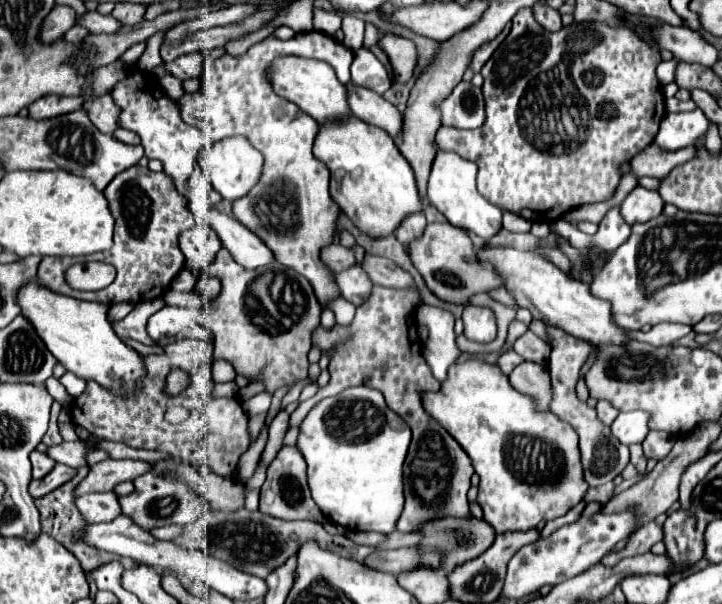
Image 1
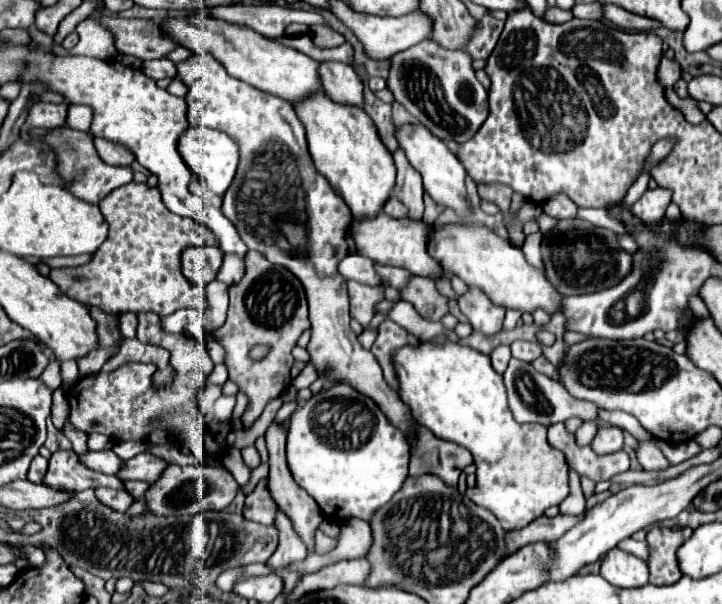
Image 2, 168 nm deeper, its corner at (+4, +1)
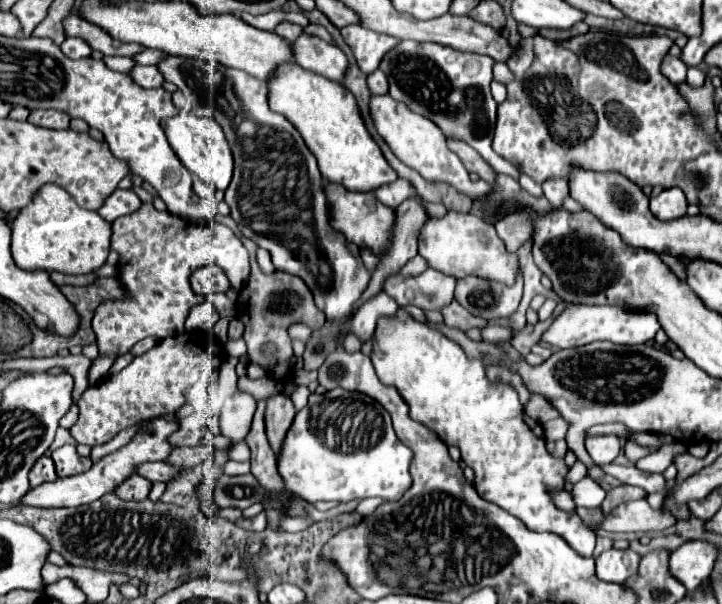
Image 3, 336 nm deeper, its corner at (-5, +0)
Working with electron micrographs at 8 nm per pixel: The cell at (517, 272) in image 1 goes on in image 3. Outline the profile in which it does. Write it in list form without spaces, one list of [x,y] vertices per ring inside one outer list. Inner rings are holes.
[[[448,210],[440,218],[430,216],[430,220],[422,224],[422,236],[418,236],[418,254],[422,254],[428,260],[430,268],[456,278],[480,276],[480,278],[512,284],[520,270],[518,256],[510,254],[504,248],[504,242],[498,238],[492,224],[484,222],[474,214],[456,212],[456,210]]]

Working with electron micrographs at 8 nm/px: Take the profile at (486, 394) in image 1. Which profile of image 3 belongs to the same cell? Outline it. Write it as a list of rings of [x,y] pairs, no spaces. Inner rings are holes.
[[[400,308],[394,316],[384,316],[382,320],[378,320],[370,358],[374,362],[376,374],[382,380],[382,384],[394,386],[402,396],[402,400],[408,404],[412,420],[424,424],[442,442],[460,448],[464,464],[474,470],[474,488],[484,500],[494,502],[502,510],[514,514],[530,530],[558,534],[570,544],[570,548],[574,548],[574,552],[580,552],[580,556],[586,558],[592,556],[596,546],[595,531],[586,528],[586,524],[582,524],[576,512],[564,512],[556,508],[546,492],[548,486],[564,488],[564,476],[568,468],[564,460],[556,460],[554,456],[548,454],[540,424],[536,422],[534,426],[530,424],[518,400],[518,394],[510,384],[488,382],[484,366],[478,360],[468,360],[464,350],[456,342],[448,340],[436,328],[416,322],[404,308]]]

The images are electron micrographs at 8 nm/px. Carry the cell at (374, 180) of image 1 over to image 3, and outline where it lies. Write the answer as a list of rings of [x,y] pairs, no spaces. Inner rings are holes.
[[[296,62],[282,64],[282,68],[274,72],[274,80],[268,80],[266,84],[272,112],[286,116],[286,120],[298,128],[306,146],[312,148],[318,168],[328,182],[342,184],[348,190],[368,192],[398,178],[384,160],[378,144],[370,138],[352,92],[342,84],[314,76],[314,72],[306,72]]]

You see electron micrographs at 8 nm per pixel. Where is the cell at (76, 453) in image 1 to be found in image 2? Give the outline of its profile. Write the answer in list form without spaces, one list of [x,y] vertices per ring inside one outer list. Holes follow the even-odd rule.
[[[87,449],[85,453],[77,455],[81,459],[81,465],[91,467],[93,471],[101,471],[107,475],[115,475],[121,467],[121,459],[113,455],[113,451],[91,451]]]

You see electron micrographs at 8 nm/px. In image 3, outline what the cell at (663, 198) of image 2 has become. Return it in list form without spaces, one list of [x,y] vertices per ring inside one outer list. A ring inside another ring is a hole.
[[[666,188],[658,196],[650,198],[650,210],[662,222],[686,216],[686,208],[688,202],[680,188]]]

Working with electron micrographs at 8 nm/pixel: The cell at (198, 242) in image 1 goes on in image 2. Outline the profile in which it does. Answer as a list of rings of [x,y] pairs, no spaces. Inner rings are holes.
[[[187,247],[181,255],[183,275],[191,283],[199,287],[207,287],[207,283],[215,279],[221,261],[223,261],[223,253],[217,247]]]

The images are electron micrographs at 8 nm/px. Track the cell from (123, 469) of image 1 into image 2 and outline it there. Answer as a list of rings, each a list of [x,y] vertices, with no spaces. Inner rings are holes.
[[[139,453],[125,461],[125,467],[121,467],[121,475],[117,475],[123,483],[131,479],[139,479],[145,483],[153,483],[159,479],[161,471],[167,467],[167,463],[151,453]]]

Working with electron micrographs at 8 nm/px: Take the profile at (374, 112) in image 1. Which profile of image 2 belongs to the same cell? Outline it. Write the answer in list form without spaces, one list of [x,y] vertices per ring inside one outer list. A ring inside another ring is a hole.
[[[321,63],[319,75],[323,81],[323,91],[325,91],[325,95],[329,95],[331,101],[343,103],[343,105],[353,105],[353,107],[365,105],[363,83],[351,65]]]

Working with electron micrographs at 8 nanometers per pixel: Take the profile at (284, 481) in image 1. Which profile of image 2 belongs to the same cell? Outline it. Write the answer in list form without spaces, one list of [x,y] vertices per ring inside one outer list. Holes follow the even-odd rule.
[[[265,477],[265,479],[261,479],[255,485],[253,493],[245,499],[243,515],[249,521],[257,521],[257,523],[263,523],[263,525],[273,525],[277,509],[279,507],[275,503],[275,499],[271,497],[271,491],[269,491],[269,485],[267,485],[267,477]]]

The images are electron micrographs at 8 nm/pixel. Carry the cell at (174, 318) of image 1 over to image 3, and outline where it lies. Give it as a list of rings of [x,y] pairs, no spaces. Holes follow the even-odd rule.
[[[204,300],[202,304],[194,306],[186,318],[186,330],[214,330],[214,324],[218,322],[220,314],[210,300]]]

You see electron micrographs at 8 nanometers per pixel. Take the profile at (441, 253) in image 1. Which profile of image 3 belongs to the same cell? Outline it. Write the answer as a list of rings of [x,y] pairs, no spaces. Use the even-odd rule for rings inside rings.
[[[326,184],[326,202],[330,204],[330,226],[342,232],[348,242],[354,242],[356,246],[368,246],[374,254],[388,248],[394,226],[394,210],[384,206],[374,192],[346,192],[342,184]]]

